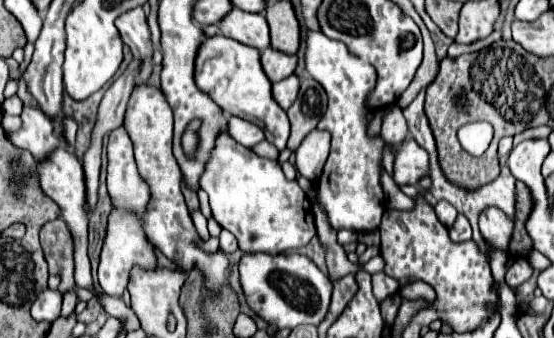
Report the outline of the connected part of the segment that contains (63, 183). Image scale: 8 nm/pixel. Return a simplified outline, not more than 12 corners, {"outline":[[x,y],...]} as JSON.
{"outline":[[59,147],[37,165],[75,247],[75,285],[93,289],[81,159]]}

